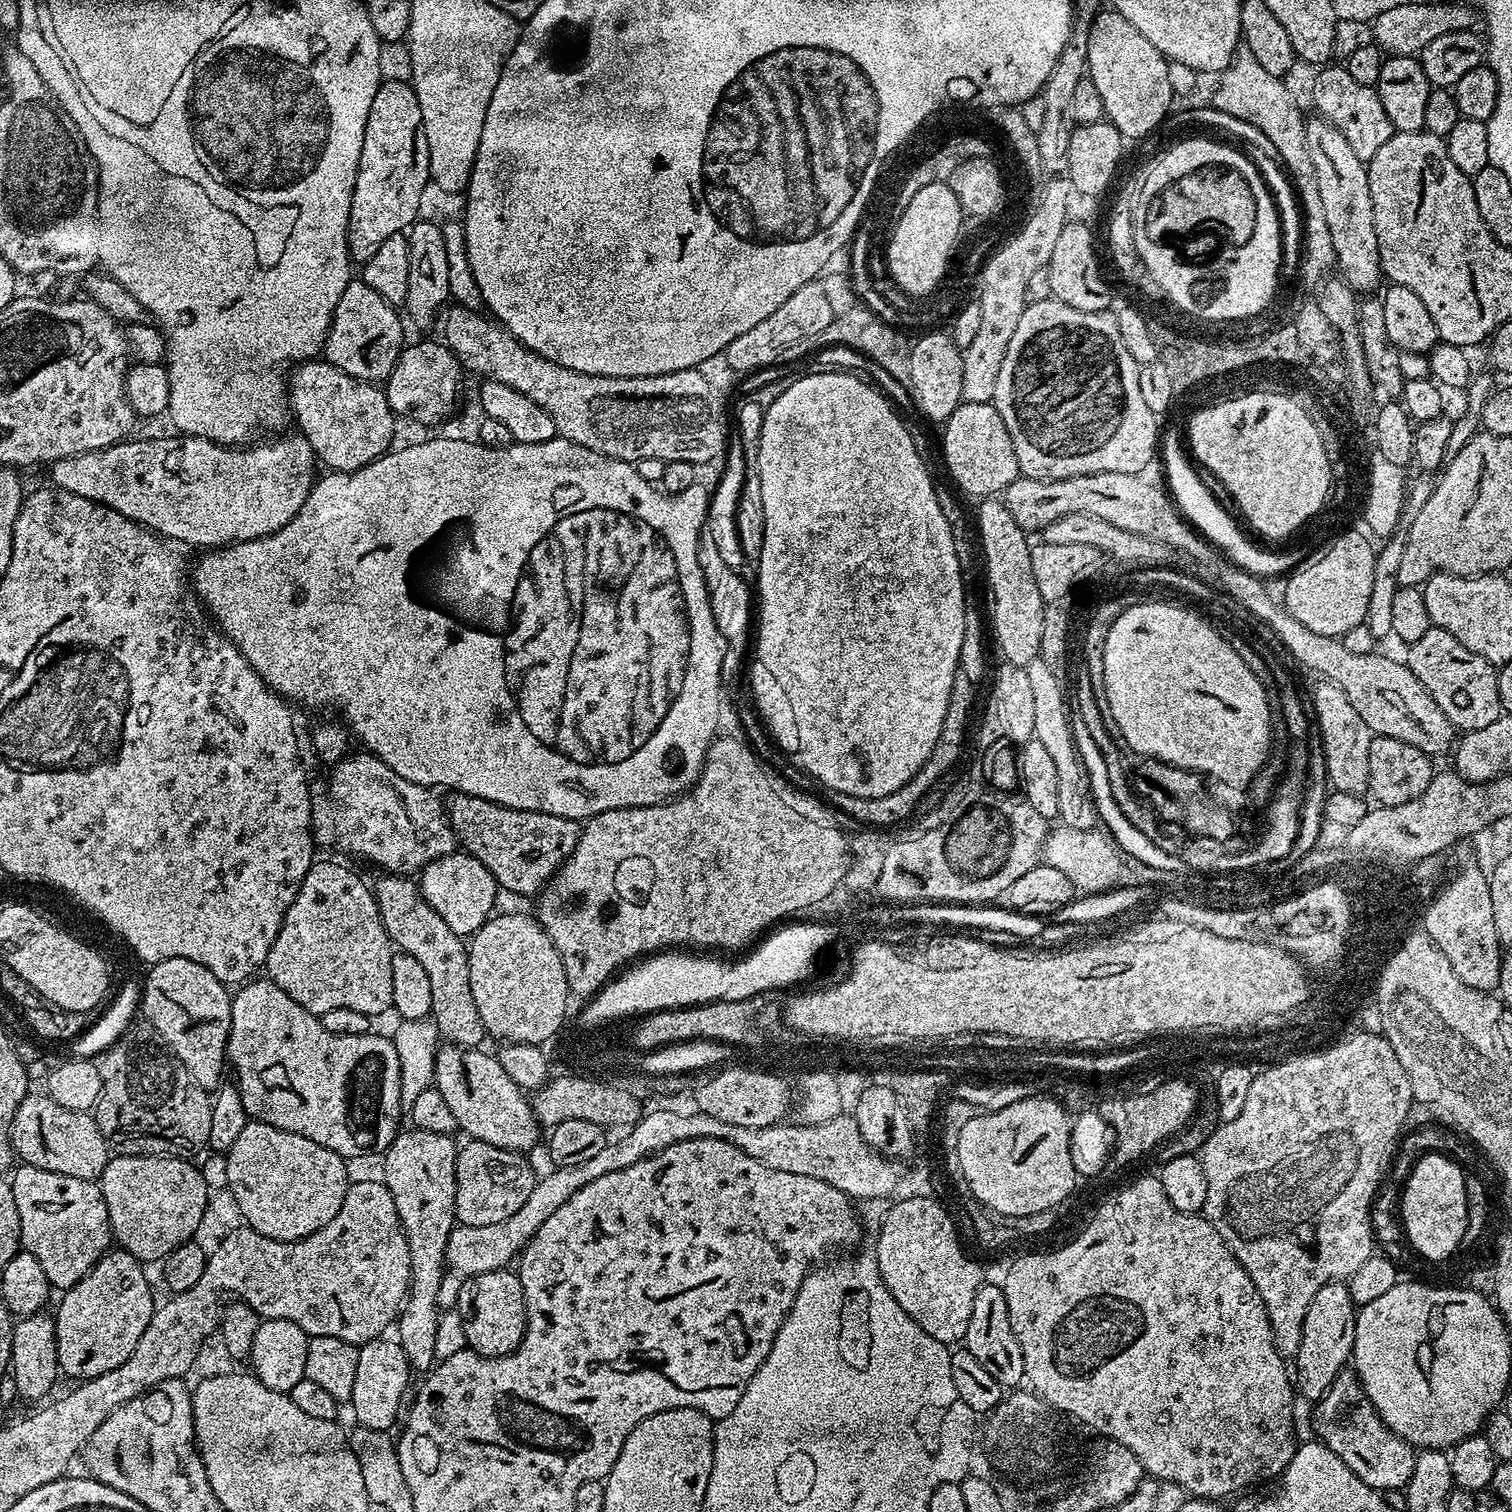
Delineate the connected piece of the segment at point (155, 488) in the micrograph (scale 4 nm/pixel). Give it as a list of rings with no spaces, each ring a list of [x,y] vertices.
[[[299,434],[281,435],[276,438],[281,440],[273,444],[256,442],[251,446],[215,444],[205,436],[171,435],[160,436],[157,440],[129,438],[102,450],[55,460],[50,466],[51,483],[61,492],[78,494],[118,510],[127,520],[155,532],[161,538],[172,542],[181,540],[199,550],[219,550],[229,544],[241,544],[282,530],[286,522],[302,510],[302,502],[306,502],[312,485],[318,479],[314,450],[308,439]]]

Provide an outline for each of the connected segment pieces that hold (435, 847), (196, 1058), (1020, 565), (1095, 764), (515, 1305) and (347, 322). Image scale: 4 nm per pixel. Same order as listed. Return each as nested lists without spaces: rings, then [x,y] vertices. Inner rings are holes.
[[[360,750],[357,756],[351,756],[337,760],[335,764],[331,765],[329,772],[332,773],[329,774],[328,781],[312,788],[312,838],[319,847],[321,844],[324,848],[337,848],[338,851],[345,852],[348,856],[357,856],[358,859],[365,860],[368,864],[377,864],[380,870],[388,874],[416,874],[430,862],[457,851],[458,841],[456,835],[452,833],[452,827],[448,821],[445,801],[439,800],[436,797],[439,795],[433,789],[423,788],[421,784],[414,782],[406,782],[406,778],[402,778],[402,774],[394,774],[394,770],[390,770],[390,766],[386,766],[386,762],[382,762],[367,750]]]
[[[166,958],[147,969],[148,977],[143,977],[142,1016],[164,1040],[165,1044],[186,1066],[196,1085],[205,1090],[216,1090],[225,1079],[226,1057],[228,1055],[228,1035],[232,1021],[232,996],[229,989],[206,966],[190,962],[190,958]]]
[[[988,498],[981,504],[984,505],[976,520],[974,516],[974,524],[980,527],[978,548],[984,551],[984,572],[988,575],[988,592],[992,595],[990,636],[996,639],[1007,663],[1027,666],[1040,655],[1046,609],[1046,602],[1042,594],[1038,594],[1038,582],[1034,582],[1034,570],[1030,566],[1030,540],[1004,502]]]
[[[1073,715],[1072,721],[1072,737],[1076,743],[1076,749],[1080,755],[1080,760],[1084,764],[1086,774],[1090,778],[1090,790],[1094,798],[1094,806],[1096,807],[1096,815],[1099,823],[1107,830],[1112,842],[1116,844],[1117,849],[1125,856],[1130,856],[1138,863],[1158,872],[1184,872],[1187,867],[1182,860],[1176,856],[1162,850],[1160,846],[1148,839],[1141,831],[1131,825],[1126,819],[1126,814],[1122,814],[1121,808],[1114,800],[1113,794],[1110,794],[1110,783],[1106,774],[1106,762],[1102,758],[1102,754],[1094,746],[1094,738],[1090,738],[1090,733],[1086,731],[1086,724],[1082,722],[1080,716]]]
[[[499,1268],[465,1279],[460,1288],[458,1308],[461,1313],[466,1314],[463,1317],[466,1344],[471,1351],[483,1356],[508,1356],[524,1341],[524,1325],[528,1322],[528,1313],[524,1299],[524,1287],[515,1271]]]
[[[363,278],[349,279],[346,290],[338,298],[322,349],[323,359],[359,380],[387,381],[401,352],[406,347],[404,324],[397,305],[386,302],[382,294],[370,290]],[[398,312],[398,313],[396,313]]]

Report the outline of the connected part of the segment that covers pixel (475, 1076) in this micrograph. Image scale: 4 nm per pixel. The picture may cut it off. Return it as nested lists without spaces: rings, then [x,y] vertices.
[[[445,1043],[436,1052],[434,1087],[439,1090],[442,1098],[450,1105],[450,1111],[454,1113],[456,1119],[457,1129],[461,1133],[464,1131],[465,1137],[481,1140],[490,1146],[498,1146],[511,1152],[531,1153],[531,1148],[539,1140],[541,1143],[542,1126],[537,1122],[535,1114],[532,1113],[529,1097],[526,1095],[525,1089],[517,1086],[514,1078],[510,1078],[510,1074],[506,1074],[506,1070],[502,1070],[499,1059],[493,1053],[491,1056],[488,1052],[479,1052],[480,1050],[476,1046]]]

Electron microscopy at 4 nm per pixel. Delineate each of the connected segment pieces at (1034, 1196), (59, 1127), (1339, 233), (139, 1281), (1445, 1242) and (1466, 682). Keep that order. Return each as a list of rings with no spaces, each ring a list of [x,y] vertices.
[[[1014,1102],[1013,1105],[1006,1106],[1004,1109],[981,1111],[978,1118],[970,1118],[970,1122],[966,1122],[966,1126],[962,1126],[962,1134],[958,1134],[957,1150],[958,1159],[962,1166],[962,1174],[964,1175],[963,1183],[972,1191],[971,1195],[979,1200],[983,1206],[992,1207],[1002,1214],[1028,1215],[1045,1212],[1048,1209],[1059,1209],[1061,1207],[1059,1204],[1075,1190],[1076,1183],[1078,1183],[1078,1177],[1070,1158],[1070,1144],[1068,1143],[1070,1116],[1067,1116],[1065,1112],[1065,1109],[1057,1104],[1020,1104]]]
[[[29,1094],[18,1106],[12,1119],[12,1146],[23,1163],[93,1182],[99,1181],[110,1159],[108,1143],[102,1130],[98,1130],[95,1115],[66,1110],[46,1094]]]
[[[1312,114],[1304,121],[1306,142],[1310,159],[1318,174],[1318,195],[1322,197],[1322,211],[1330,226],[1330,238],[1334,241],[1334,254],[1338,272],[1356,294],[1368,292],[1382,280],[1378,234],[1374,230],[1374,202],[1370,198],[1370,182],[1365,161],[1354,154],[1350,142],[1334,125],[1319,114]]]
[[[109,1250],[100,1257],[99,1262],[86,1275],[63,1293],[60,1305],[54,1311],[56,1322],[56,1349],[58,1350],[58,1366],[66,1377],[73,1376],[73,1381],[93,1380],[126,1362],[130,1354],[138,1346],[138,1338],[142,1338],[142,1330],[150,1326],[150,1318],[154,1311],[152,1304],[152,1288],[148,1285],[148,1276],[144,1273],[145,1265],[135,1260],[129,1252]]]
[[[1429,1152],[1427,1156],[1422,1157],[1418,1163],[1412,1167],[1411,1174],[1405,1180],[1400,1197],[1400,1218],[1404,1226],[1404,1235],[1407,1243],[1412,1243],[1412,1248],[1420,1256],[1425,1256],[1428,1260],[1444,1260],[1447,1256],[1452,1256],[1456,1252],[1456,1247],[1461,1247],[1464,1244],[1464,1235],[1466,1234],[1466,1226],[1468,1225],[1468,1203],[1466,1202],[1466,1182],[1464,1181],[1466,1172],[1452,1161],[1453,1157],[1448,1154],[1441,1154],[1439,1152]]]
[[[1433,626],[1418,638],[1418,642],[1407,645],[1406,652],[1408,669],[1422,686],[1426,686],[1430,698],[1438,702],[1438,710],[1446,714],[1453,729],[1461,733],[1482,730],[1502,715],[1497,665],[1482,658],[1482,654],[1474,654],[1474,650],[1466,650],[1454,634]]]

